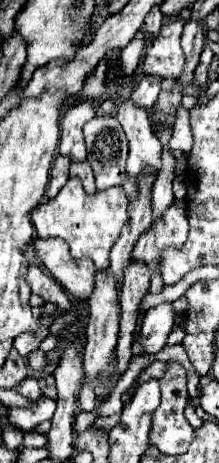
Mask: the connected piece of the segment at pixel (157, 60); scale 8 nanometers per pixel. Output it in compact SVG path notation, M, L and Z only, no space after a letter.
M175 19L161 27L159 35L149 43L145 51L143 73L161 75L165 79L171 79L171 75L181 75L185 65L185 55L179 45L181 31L183 31L181 19Z

